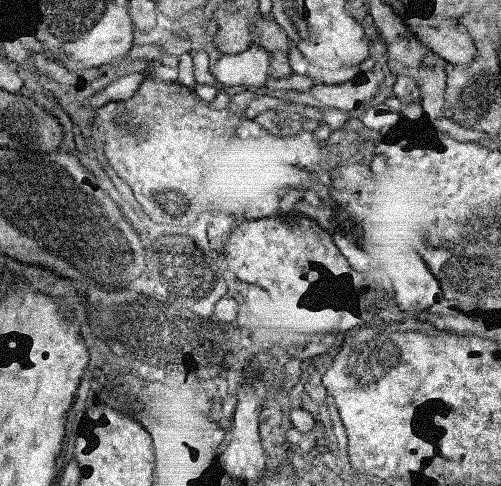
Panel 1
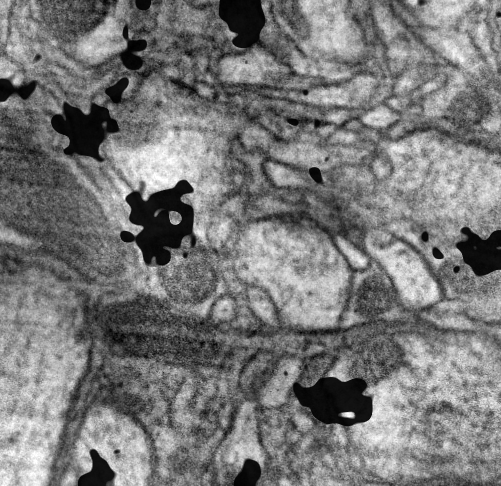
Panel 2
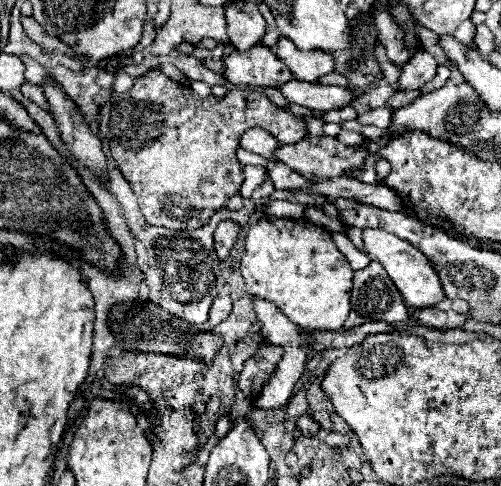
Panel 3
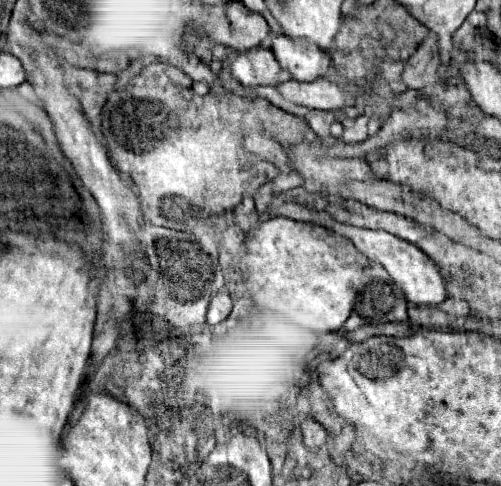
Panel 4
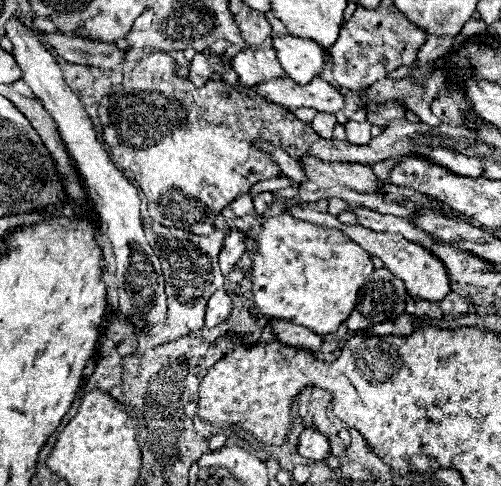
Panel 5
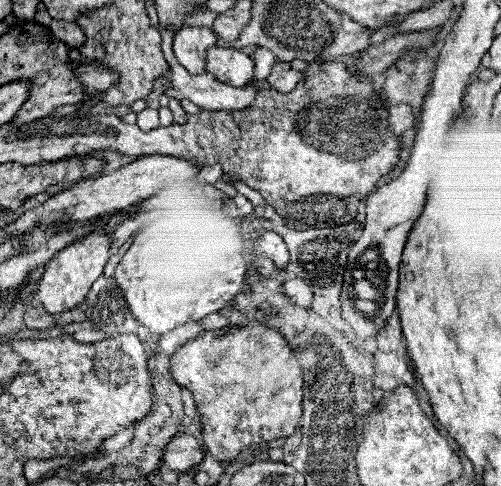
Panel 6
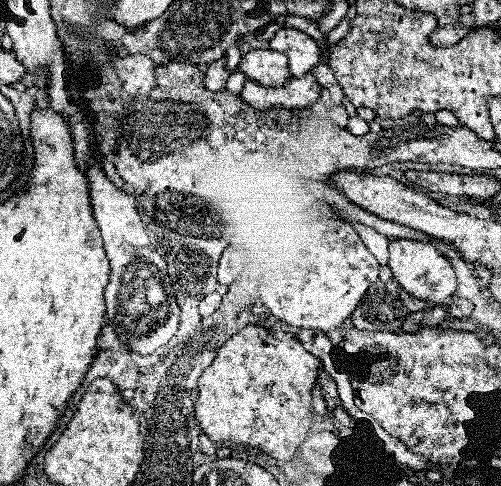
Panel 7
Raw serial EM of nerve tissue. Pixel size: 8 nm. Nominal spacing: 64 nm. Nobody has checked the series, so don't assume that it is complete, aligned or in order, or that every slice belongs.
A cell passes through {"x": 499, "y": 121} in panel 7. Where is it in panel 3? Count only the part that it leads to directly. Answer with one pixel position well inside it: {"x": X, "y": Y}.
{"x": 495, "y": 92}

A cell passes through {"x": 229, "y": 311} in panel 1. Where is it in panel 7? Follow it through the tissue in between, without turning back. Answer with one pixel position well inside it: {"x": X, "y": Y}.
{"x": 209, "y": 305}

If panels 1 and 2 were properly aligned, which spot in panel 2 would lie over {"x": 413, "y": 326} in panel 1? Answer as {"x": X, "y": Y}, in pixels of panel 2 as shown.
{"x": 413, "y": 326}

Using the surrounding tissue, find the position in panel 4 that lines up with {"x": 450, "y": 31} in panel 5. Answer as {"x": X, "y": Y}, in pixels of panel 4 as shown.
{"x": 451, "y": 25}

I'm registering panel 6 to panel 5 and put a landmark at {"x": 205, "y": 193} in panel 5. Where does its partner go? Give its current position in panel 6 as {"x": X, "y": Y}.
{"x": 292, "y": 196}

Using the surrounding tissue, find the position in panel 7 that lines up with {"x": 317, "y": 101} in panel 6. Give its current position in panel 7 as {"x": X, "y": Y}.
{"x": 177, "y": 101}

